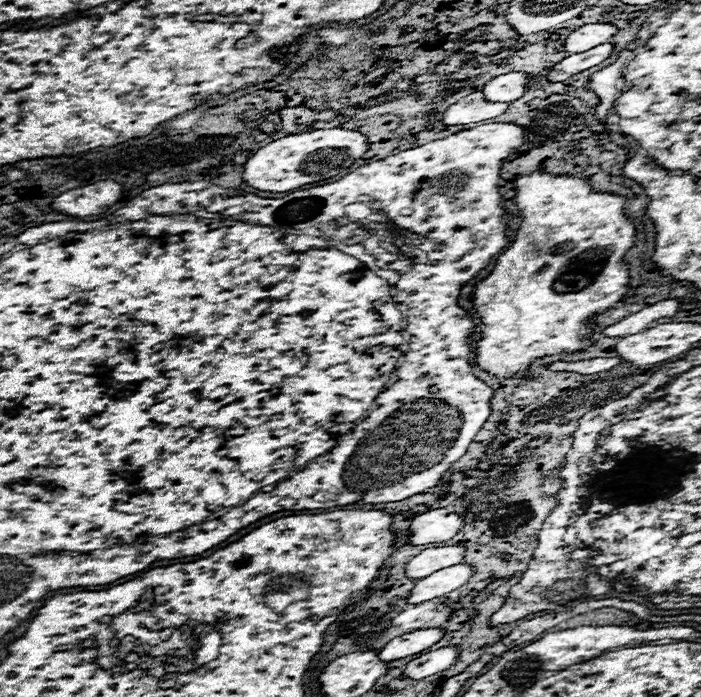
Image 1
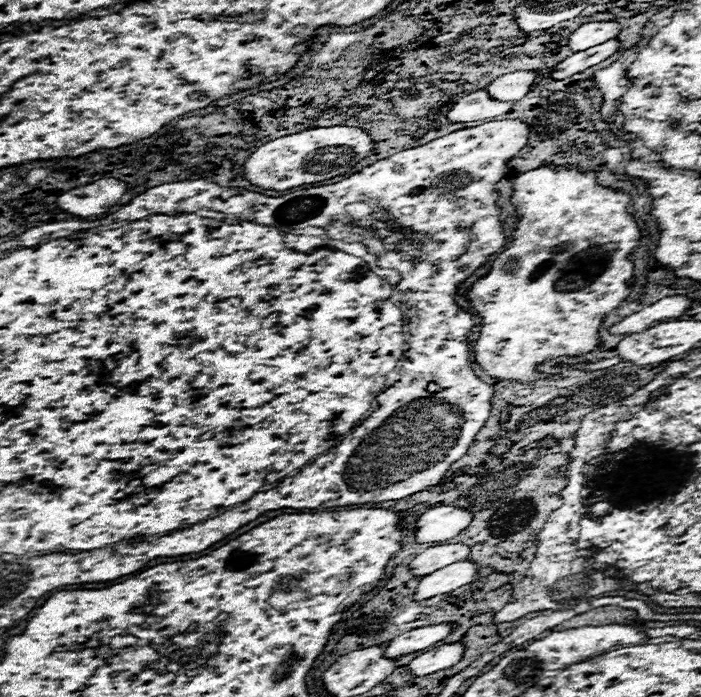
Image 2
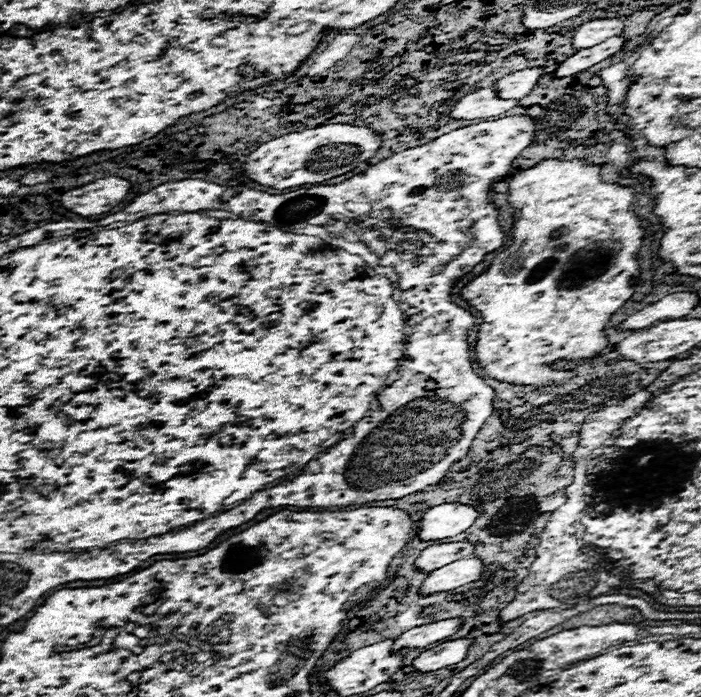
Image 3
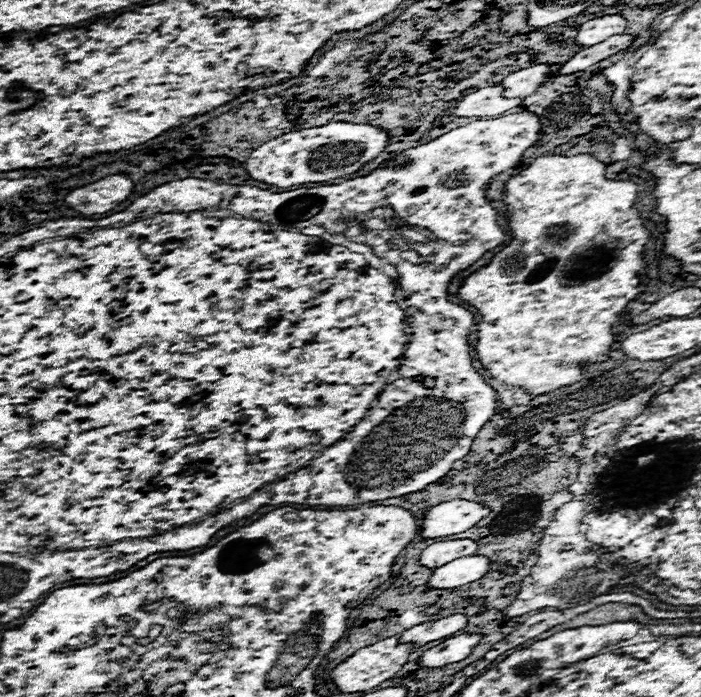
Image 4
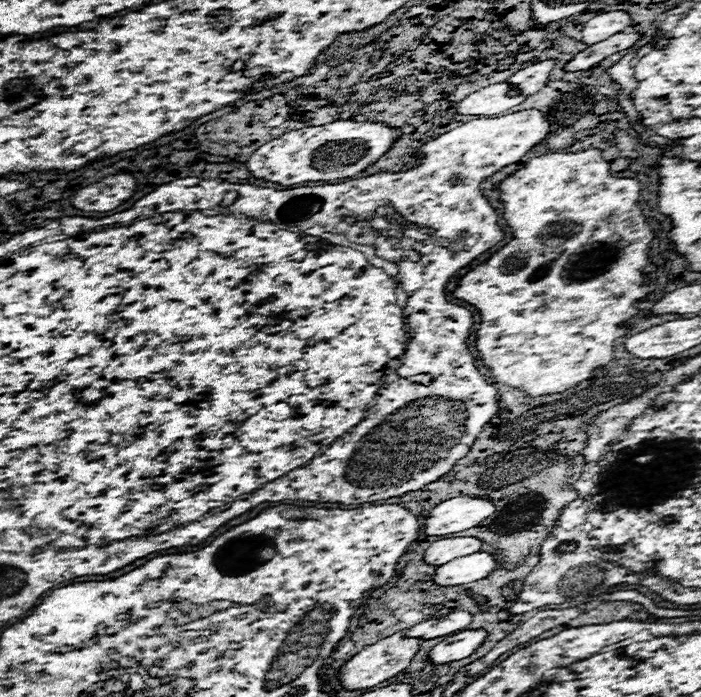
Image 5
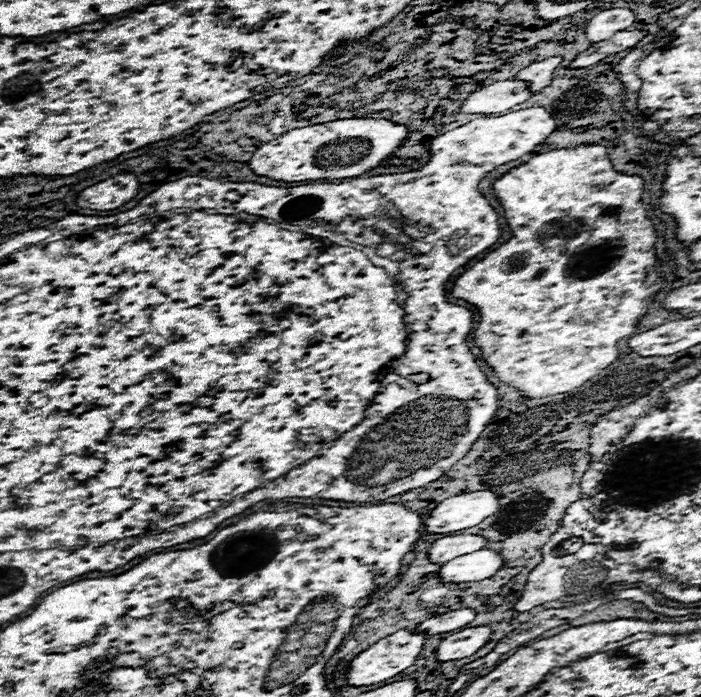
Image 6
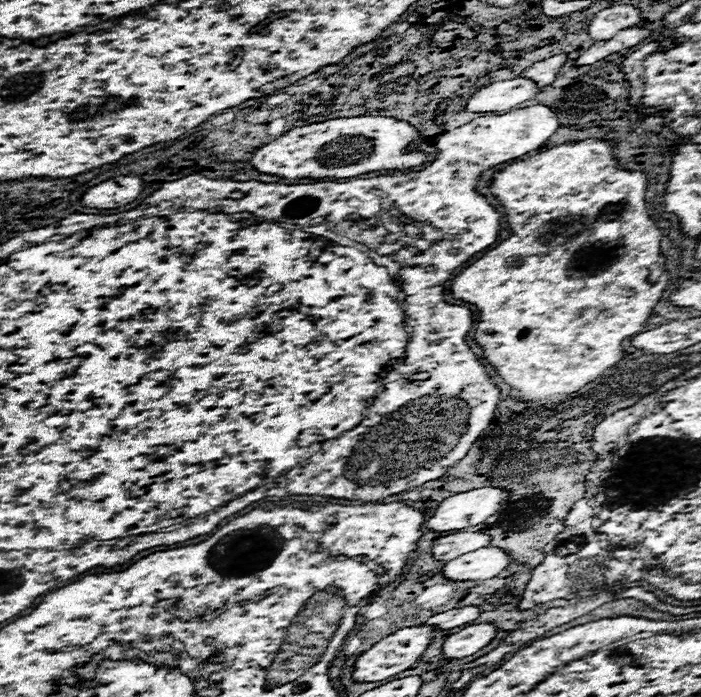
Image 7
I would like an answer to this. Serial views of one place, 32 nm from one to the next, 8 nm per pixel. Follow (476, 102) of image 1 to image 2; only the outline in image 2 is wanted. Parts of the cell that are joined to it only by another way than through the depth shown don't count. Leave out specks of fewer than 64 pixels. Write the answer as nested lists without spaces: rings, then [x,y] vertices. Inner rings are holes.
[[[476,90],[462,100],[458,100],[448,112],[448,122],[478,122],[486,118],[496,118],[500,114],[506,114],[512,108],[514,102],[498,102],[490,100],[486,90]]]

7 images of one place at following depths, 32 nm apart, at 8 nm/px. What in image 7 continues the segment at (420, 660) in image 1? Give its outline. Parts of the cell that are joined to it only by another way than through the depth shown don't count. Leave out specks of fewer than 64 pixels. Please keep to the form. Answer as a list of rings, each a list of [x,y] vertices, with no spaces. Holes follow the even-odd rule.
[[[474,624],[448,636],[442,644],[444,658],[466,658],[482,650],[496,636],[494,624]]]

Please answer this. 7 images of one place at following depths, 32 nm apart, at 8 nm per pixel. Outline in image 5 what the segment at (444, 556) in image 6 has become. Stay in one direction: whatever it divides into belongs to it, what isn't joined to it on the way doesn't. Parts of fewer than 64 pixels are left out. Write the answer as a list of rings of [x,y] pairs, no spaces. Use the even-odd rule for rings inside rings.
[[[466,536],[466,538],[442,538],[424,550],[424,562],[430,566],[440,566],[440,564],[446,564],[454,558],[478,552],[480,546],[482,546],[482,542],[476,538],[470,538],[470,536]]]

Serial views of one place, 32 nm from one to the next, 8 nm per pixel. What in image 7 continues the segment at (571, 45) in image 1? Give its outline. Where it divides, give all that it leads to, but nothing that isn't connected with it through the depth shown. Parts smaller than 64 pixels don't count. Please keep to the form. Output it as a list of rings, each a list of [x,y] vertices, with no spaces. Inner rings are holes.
[[[610,6],[606,10],[600,10],[592,18],[592,22],[588,26],[588,36],[594,42],[608,40],[616,32],[636,26],[638,20],[640,20],[640,14],[636,8],[632,8],[632,6]]]

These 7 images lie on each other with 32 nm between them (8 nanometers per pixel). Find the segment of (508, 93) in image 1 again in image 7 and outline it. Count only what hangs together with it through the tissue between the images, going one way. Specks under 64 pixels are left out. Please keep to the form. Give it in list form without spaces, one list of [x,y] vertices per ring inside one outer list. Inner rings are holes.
[[[558,54],[558,56],[552,56],[552,58],[546,58],[546,60],[540,60],[536,64],[532,64],[530,68],[526,68],[520,76],[528,76],[528,80],[536,82],[540,88],[544,86],[550,86],[556,78],[556,72],[558,68],[566,62],[566,56],[564,54]]]

